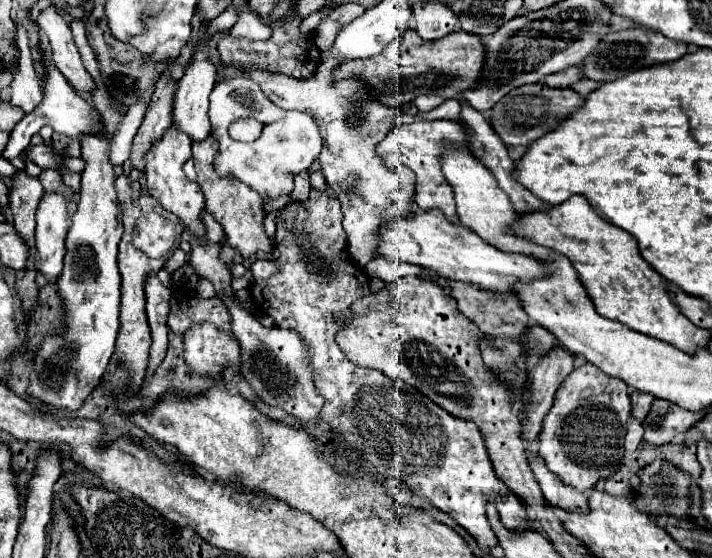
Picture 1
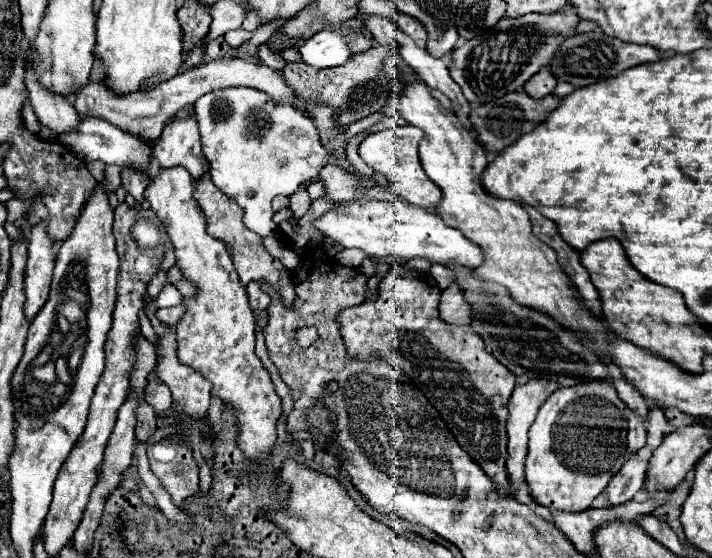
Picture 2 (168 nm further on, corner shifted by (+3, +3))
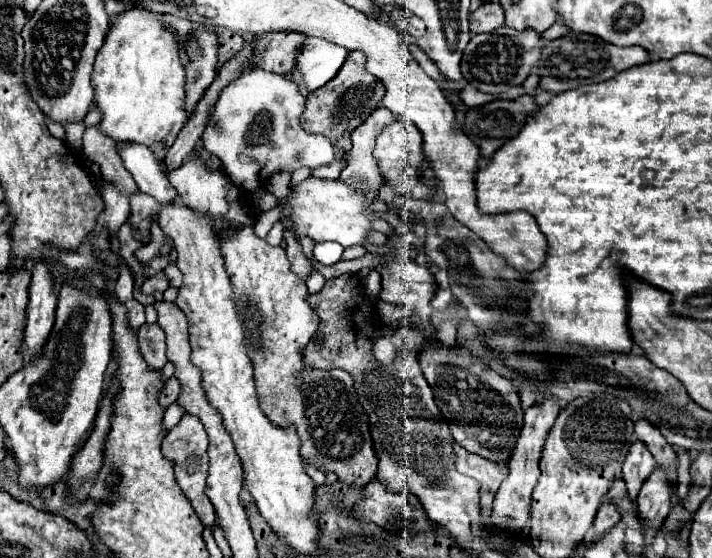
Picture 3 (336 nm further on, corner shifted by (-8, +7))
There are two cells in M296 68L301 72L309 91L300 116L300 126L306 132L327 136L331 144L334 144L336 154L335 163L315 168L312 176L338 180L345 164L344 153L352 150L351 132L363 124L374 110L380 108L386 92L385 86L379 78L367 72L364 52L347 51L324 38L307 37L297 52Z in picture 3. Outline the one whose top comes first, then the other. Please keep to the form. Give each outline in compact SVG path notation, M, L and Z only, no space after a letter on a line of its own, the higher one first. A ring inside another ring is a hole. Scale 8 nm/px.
M307 37L296 57L296 68L302 74L307 90L313 92L339 73L348 51L324 38Z
M348 51L347 59L339 69L339 73L321 88L308 92L309 96L305 99L305 108L300 116L300 126L306 132L327 136L331 144L334 144L336 154L335 163L315 168L313 177L321 176L326 180L338 180L345 164L344 153L352 150L351 132L363 124L374 110L380 108L385 92L383 82L367 72L366 57L364 52L360 51Z

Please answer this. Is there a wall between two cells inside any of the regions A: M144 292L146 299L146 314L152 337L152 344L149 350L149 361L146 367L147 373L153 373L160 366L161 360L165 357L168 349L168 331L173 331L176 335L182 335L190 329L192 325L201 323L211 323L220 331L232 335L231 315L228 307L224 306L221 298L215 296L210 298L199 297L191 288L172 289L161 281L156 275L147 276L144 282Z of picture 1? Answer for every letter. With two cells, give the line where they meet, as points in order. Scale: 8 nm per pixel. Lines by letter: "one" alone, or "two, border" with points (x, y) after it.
A: two, border (174, 290), (169, 297), (169, 312), (166, 318), (166, 324), (169, 329)

